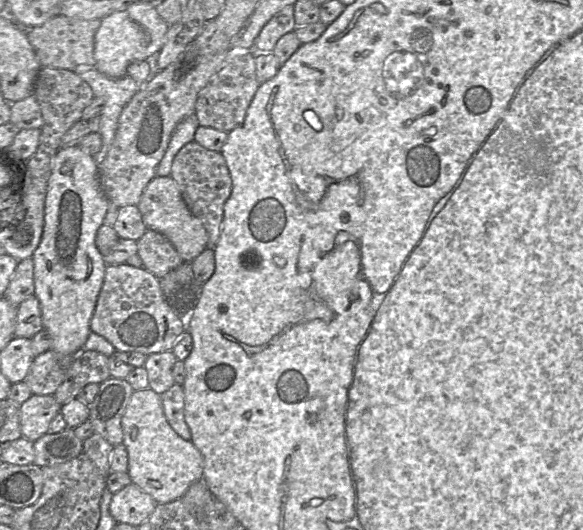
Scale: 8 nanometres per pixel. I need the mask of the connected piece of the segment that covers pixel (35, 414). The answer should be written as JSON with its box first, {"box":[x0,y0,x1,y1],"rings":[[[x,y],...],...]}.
{"box":[19,394,60,442],"rings":[[[32,394],[19,406],[22,437],[35,442],[48,433],[50,422],[60,412],[60,408],[53,395]]]}

